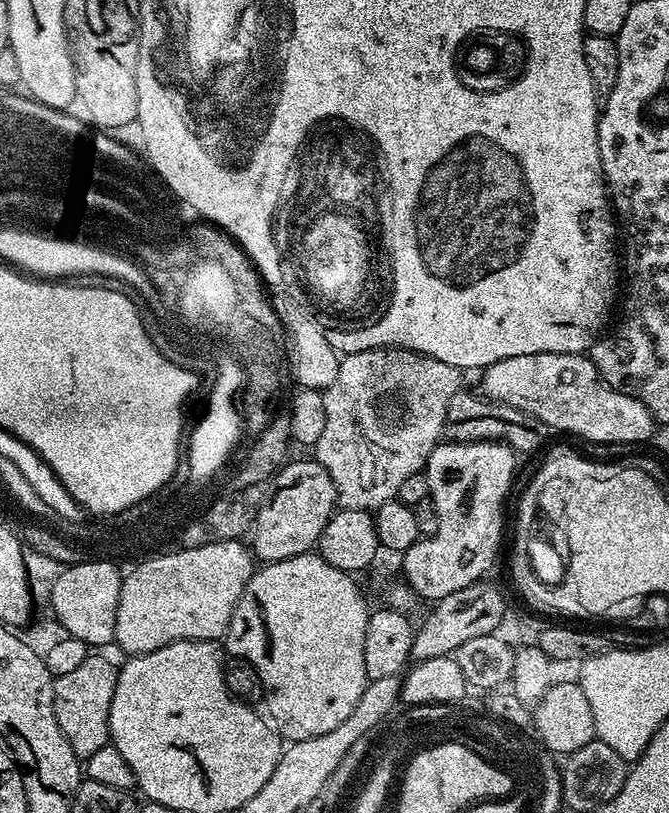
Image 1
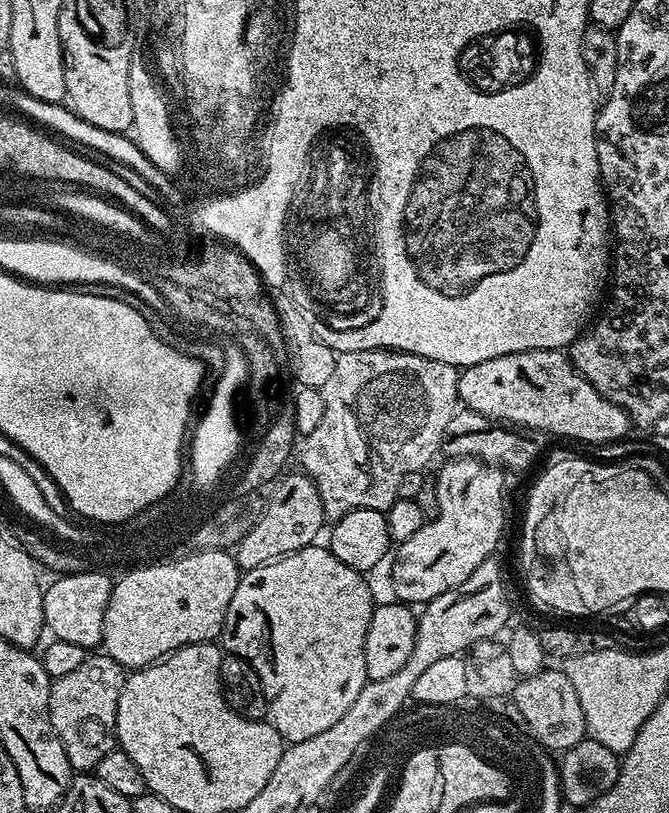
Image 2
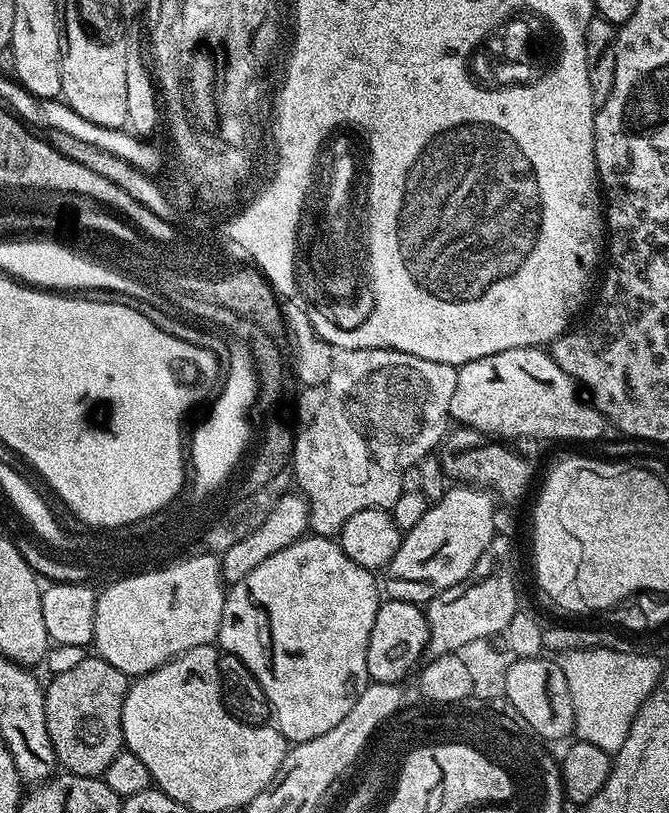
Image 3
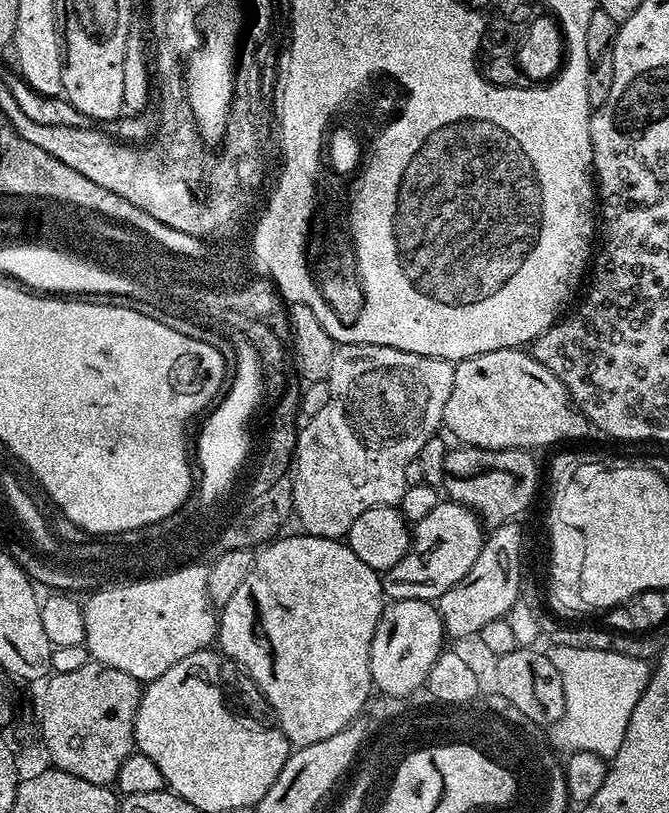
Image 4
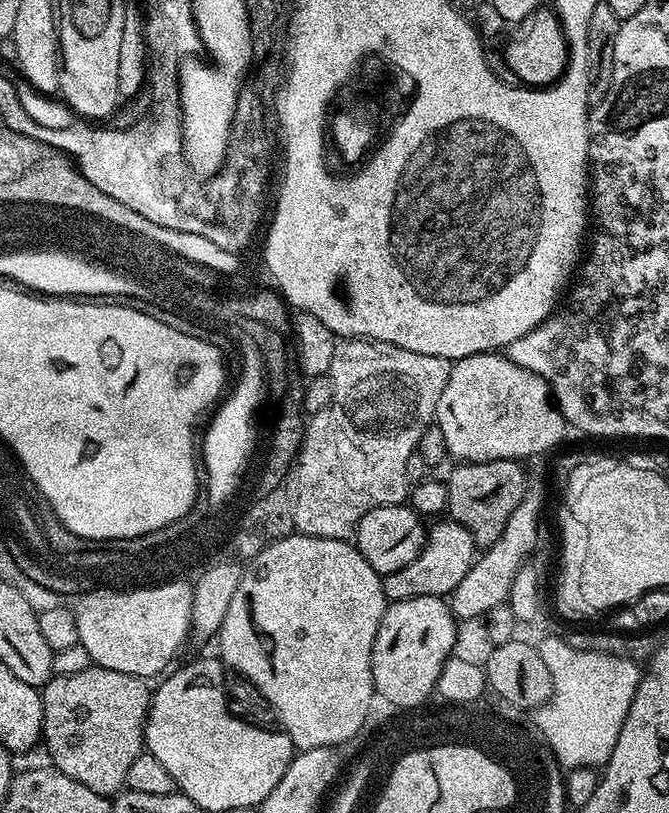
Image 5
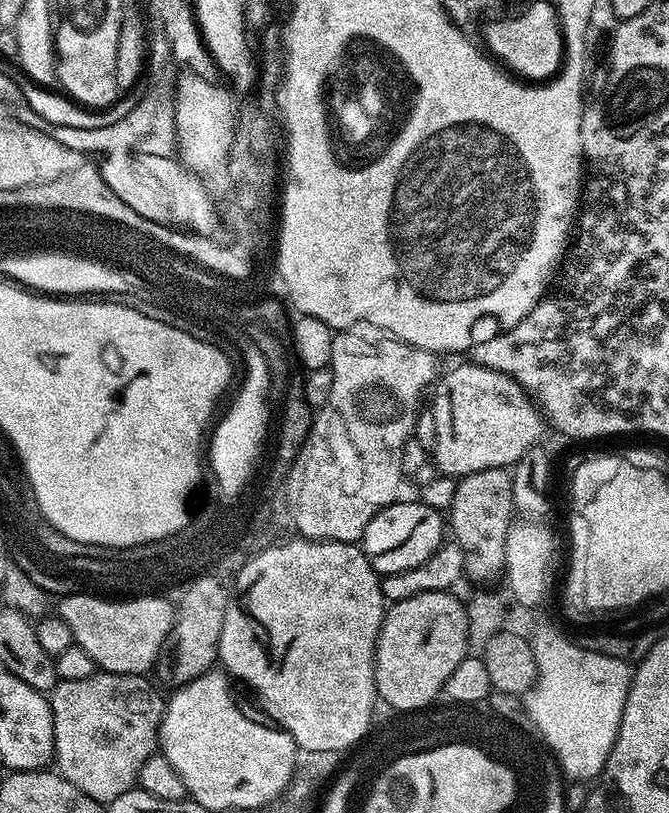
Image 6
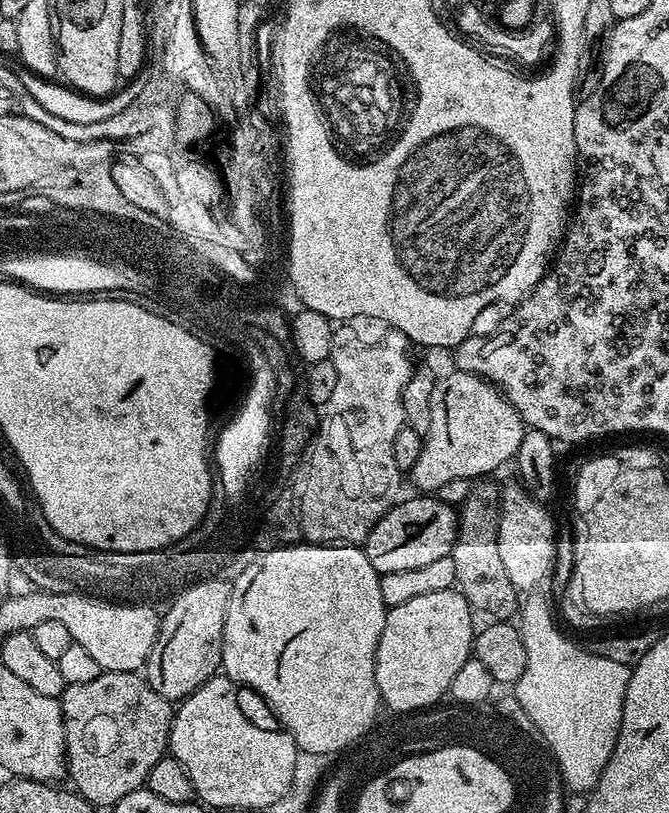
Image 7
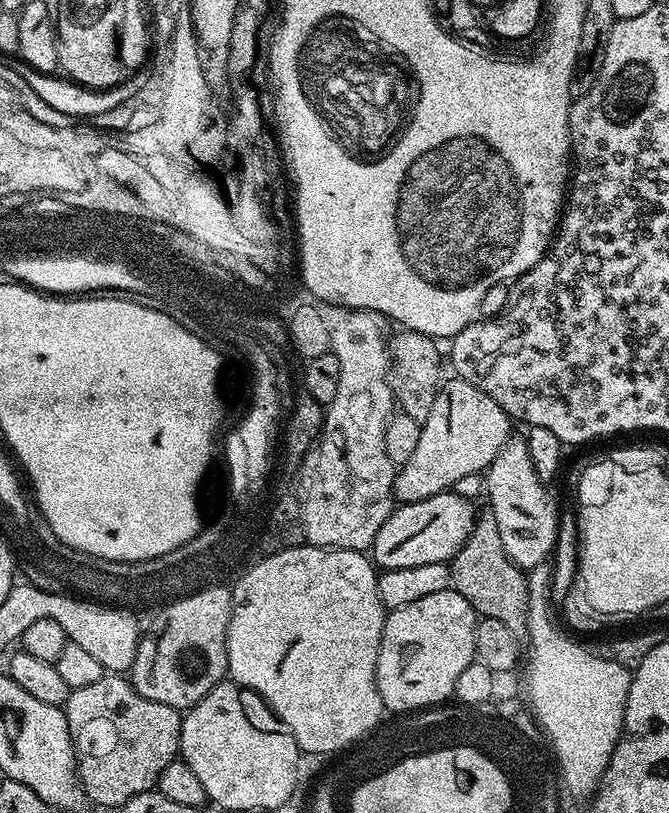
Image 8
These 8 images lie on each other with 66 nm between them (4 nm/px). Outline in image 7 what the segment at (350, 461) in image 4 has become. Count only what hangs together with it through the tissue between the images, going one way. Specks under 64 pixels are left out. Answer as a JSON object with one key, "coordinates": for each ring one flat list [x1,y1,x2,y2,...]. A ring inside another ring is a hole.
{"coordinates":[[355,316,333,327,330,359,334,362,334,370,338,370,338,383,334,385,334,394,330,394,330,402,322,406,316,432,305,446,294,471,294,508,300,517,303,539,307,543,325,546,363,545,373,525,397,503,401,495,402,473,398,462,394,462,394,438,398,438,398,430,406,427,403,392,414,373,408,348,410,341,402,334,402,330,390,326,390,322,382,322,382,318]]}

